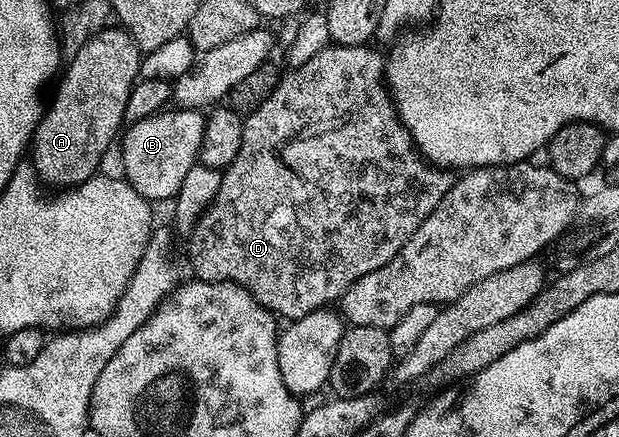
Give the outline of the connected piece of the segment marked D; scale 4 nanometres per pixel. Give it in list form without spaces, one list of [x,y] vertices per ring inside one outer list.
[[[331,44],[322,49],[303,65],[291,68],[291,73],[287,72],[281,78],[268,99],[245,118],[240,151],[236,151],[236,159],[232,159],[232,163],[222,173],[220,191],[188,233],[190,265],[194,268],[193,276],[197,280],[230,281],[233,285],[243,285],[271,313],[279,318],[286,317],[285,319],[295,321],[317,309],[333,306],[346,294],[348,287],[356,283],[356,279],[364,279],[364,275],[388,264],[395,255],[401,253],[408,239],[412,239],[416,227],[420,227],[420,223],[428,219],[440,199],[448,195],[448,191],[454,186],[455,174],[449,168],[431,165],[418,152],[410,132],[404,128],[398,117],[398,106],[384,80],[383,54],[381,57],[376,50],[370,48],[369,44]]]

